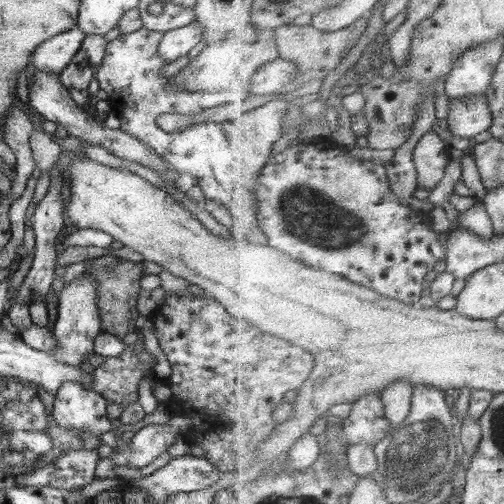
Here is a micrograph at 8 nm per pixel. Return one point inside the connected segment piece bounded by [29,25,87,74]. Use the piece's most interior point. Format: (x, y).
(52, 55)

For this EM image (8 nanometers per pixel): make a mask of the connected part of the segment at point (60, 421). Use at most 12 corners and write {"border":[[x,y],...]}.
{"border":[[65,382],[52,416],[57,426],[100,436],[113,430],[95,390]]}

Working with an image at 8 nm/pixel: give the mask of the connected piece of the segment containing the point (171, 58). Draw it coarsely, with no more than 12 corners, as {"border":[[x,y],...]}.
{"border":[[198,21],[164,33],[158,54],[168,63],[203,40]]}

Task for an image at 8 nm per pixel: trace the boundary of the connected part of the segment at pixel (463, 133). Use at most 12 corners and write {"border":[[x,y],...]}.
{"border":[[487,94],[454,99],[454,134],[474,139],[490,131]]}

